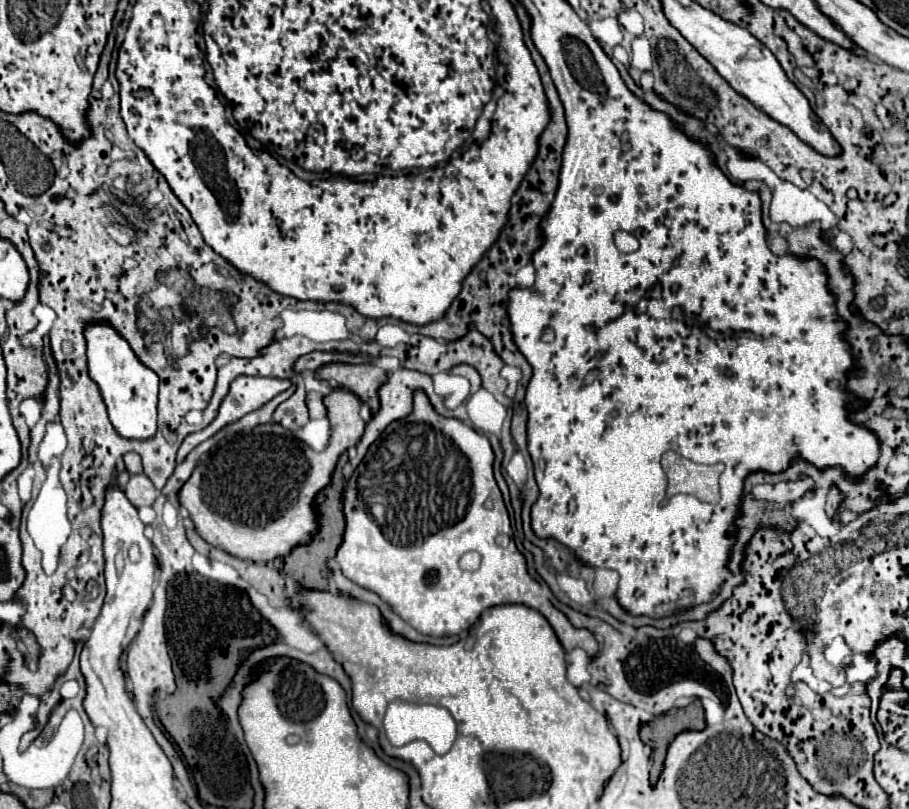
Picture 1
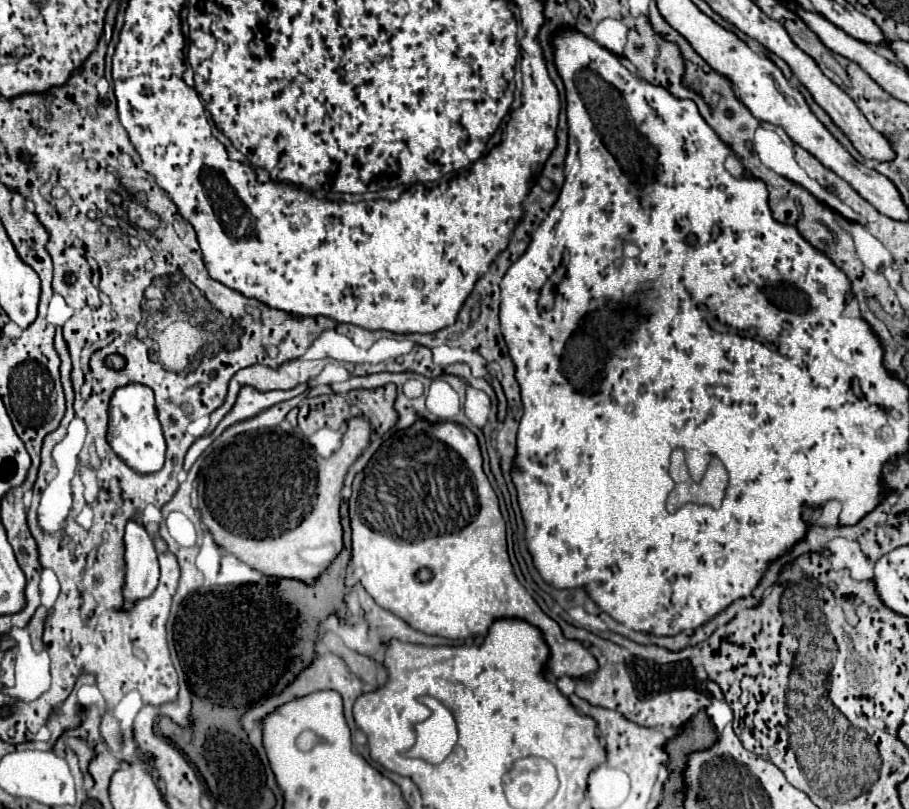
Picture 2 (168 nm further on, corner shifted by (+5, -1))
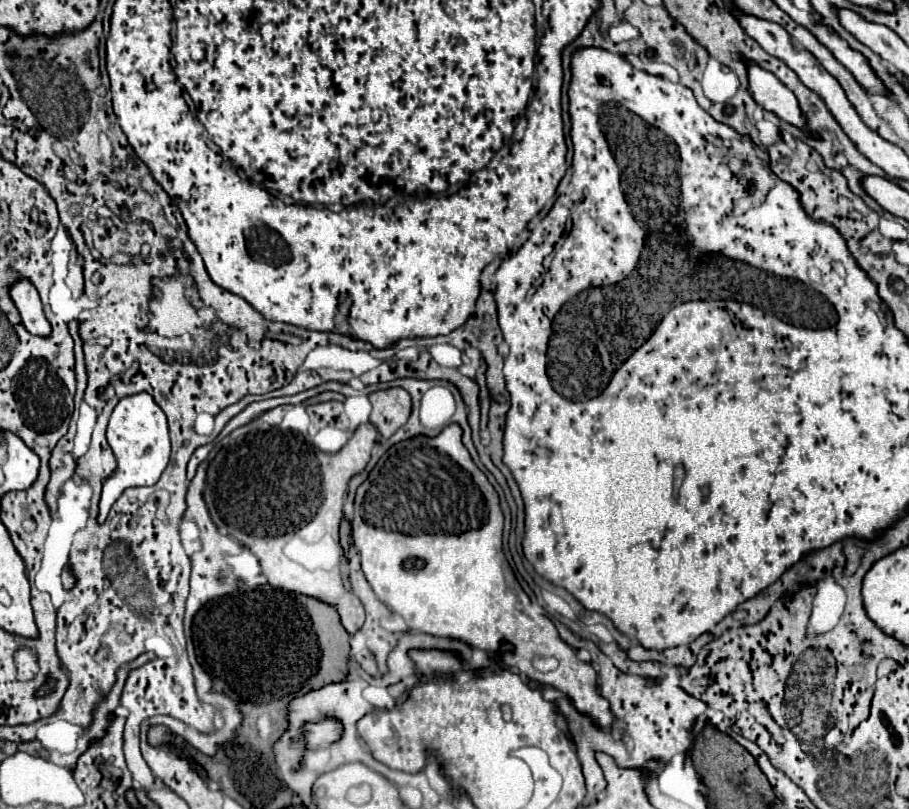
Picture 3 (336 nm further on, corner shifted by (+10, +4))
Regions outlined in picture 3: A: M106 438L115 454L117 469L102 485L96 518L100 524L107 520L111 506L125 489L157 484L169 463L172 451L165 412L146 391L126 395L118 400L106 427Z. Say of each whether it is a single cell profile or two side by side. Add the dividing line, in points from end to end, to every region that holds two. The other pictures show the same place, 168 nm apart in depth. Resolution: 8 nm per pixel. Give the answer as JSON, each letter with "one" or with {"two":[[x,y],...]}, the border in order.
{"A":"one"}

